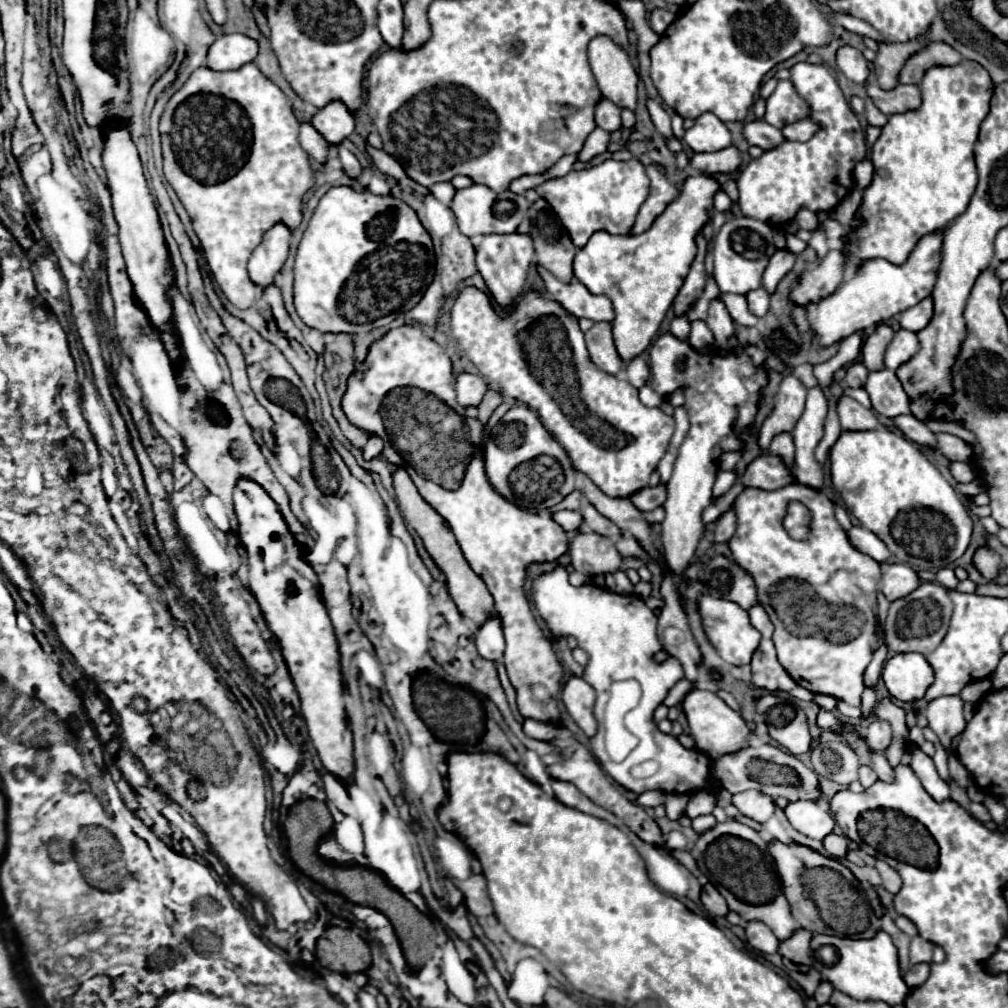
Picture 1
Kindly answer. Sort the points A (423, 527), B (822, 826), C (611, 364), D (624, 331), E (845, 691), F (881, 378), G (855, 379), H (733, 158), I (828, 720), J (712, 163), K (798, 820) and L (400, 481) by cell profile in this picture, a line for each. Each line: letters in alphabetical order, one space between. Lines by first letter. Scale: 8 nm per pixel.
A L
B K
C
D
E
F
G
H J
I

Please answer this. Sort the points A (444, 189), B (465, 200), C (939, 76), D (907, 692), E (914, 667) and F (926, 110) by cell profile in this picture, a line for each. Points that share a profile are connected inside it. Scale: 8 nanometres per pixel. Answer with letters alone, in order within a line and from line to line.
A
B
C F
D E

